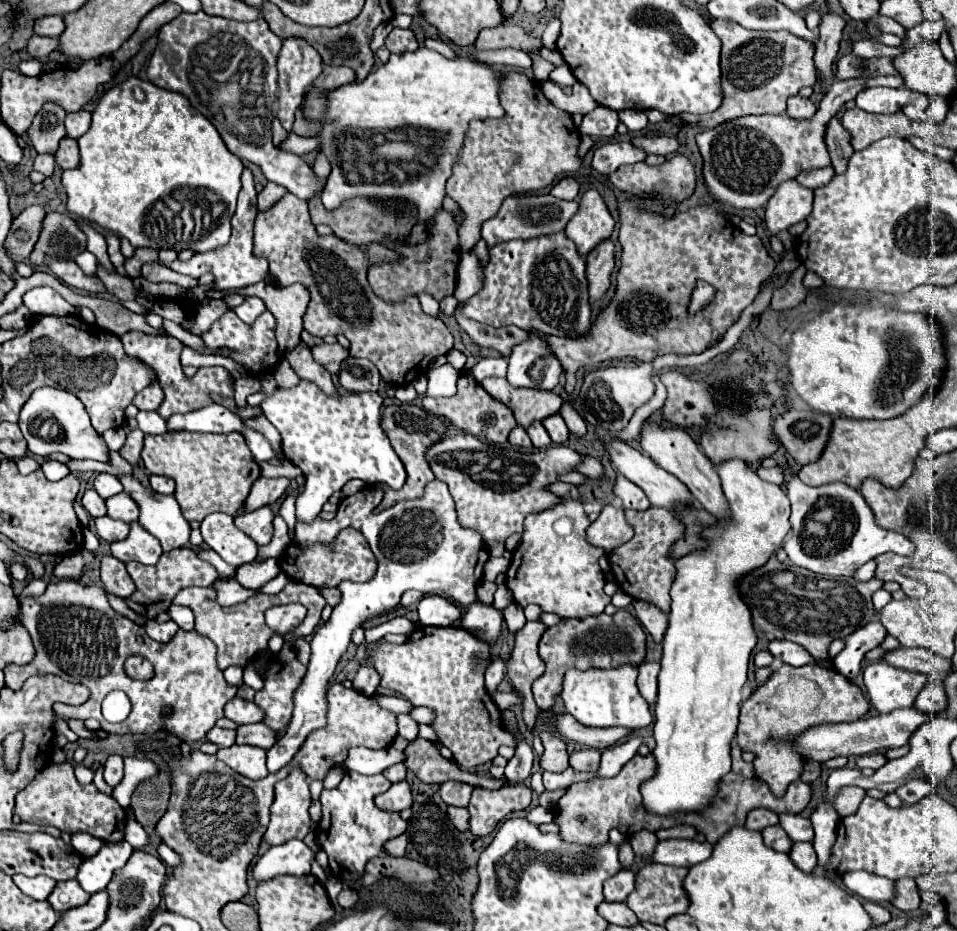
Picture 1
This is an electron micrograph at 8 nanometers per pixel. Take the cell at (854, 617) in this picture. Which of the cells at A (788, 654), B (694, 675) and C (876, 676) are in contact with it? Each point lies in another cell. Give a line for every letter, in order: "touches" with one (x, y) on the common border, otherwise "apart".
A: touches (799, 645)
B: touches (741, 597)
C: apart

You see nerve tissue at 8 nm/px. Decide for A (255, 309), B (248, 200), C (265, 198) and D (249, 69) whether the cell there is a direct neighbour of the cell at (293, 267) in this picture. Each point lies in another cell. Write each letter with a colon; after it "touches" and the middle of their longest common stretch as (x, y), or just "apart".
A: apart
B: touches (252, 244)
C: touches (273, 204)
D: touches (297, 196)

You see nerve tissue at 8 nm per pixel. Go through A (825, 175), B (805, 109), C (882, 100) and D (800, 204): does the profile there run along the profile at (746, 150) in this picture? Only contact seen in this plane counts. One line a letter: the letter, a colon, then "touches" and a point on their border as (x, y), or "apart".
A: touches (811, 169)
B: touches (800, 119)
C: touches (878, 86)
D: touches (775, 191)

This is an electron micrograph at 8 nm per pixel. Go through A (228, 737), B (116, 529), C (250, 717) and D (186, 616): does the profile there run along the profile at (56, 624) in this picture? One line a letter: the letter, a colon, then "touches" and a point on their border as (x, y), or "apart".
A: touches (207, 730)
B: apart
C: touches (225, 704)
D: touches (187, 629)

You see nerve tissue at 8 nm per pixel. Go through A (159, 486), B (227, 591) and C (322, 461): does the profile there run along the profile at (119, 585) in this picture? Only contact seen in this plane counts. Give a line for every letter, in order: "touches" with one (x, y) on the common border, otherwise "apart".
A: apart
B: apart
C: apart

